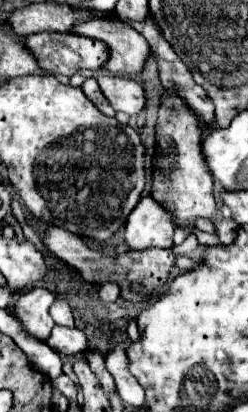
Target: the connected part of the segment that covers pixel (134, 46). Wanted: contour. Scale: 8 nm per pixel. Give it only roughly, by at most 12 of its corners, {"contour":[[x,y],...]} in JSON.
{"contour":[[92,16],[68,32],[108,46],[106,74],[136,74],[150,46],[114,16]]}

